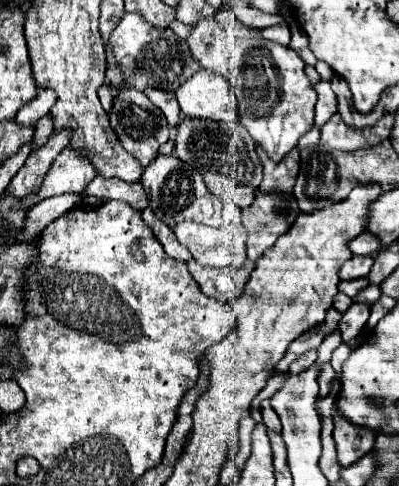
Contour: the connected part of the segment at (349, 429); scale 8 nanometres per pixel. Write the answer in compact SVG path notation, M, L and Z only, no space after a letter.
M336 411L336 415L334 415L334 433L332 435L334 435L336 447L338 447L338 463L342 467L352 465L356 459L366 455L374 447L374 439L376 439L376 435L370 433L370 429L358 427L358 425L346 421L346 417L340 411Z

